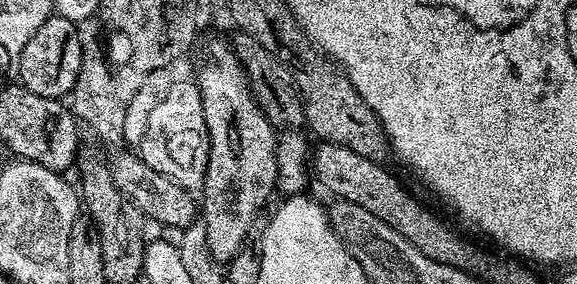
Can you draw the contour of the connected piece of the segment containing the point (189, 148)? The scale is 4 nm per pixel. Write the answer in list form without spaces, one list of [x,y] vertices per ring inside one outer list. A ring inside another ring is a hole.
[[[176,81],[168,97],[148,117],[148,133],[140,144],[140,156],[149,168],[187,189],[201,188],[208,169],[210,130],[204,119],[204,105],[197,82]]]

